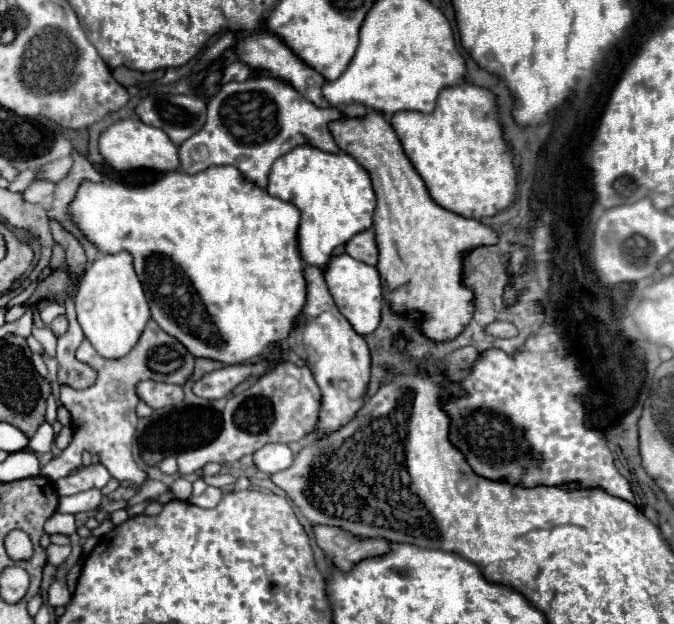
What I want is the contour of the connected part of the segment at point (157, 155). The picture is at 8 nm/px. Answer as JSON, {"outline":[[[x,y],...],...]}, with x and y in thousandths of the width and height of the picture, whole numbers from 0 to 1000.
{"outline":[[[177,192],[168,202],[162,202],[147,221],[147,240],[153,253],[177,276],[200,272],[200,269],[257,276],[266,272],[269,266],[266,237],[251,224],[251,218],[245,212],[236,212],[236,205],[224,205],[212,199],[209,192]]]}

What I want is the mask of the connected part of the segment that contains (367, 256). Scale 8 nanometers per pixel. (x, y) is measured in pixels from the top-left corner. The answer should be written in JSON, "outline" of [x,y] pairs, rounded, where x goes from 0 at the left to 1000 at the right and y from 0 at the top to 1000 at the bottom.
{"outline":[[[547,365],[545,372],[533,372],[527,375],[515,391],[512,391],[512,404],[518,410],[524,410],[527,417],[536,417],[542,423],[556,426],[559,413],[562,413],[562,401],[556,391],[556,369]]]}

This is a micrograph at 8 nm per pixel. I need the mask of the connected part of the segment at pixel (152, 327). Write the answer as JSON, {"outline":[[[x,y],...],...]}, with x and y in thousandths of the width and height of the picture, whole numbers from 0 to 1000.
{"outline":[[[227,513],[218,516],[218,526],[212,529],[206,548],[197,554],[197,561],[182,574],[153,574],[144,567],[144,561],[135,554],[132,545],[123,545],[114,558],[111,574],[117,580],[129,580],[144,593],[144,612],[135,622],[111,625],[105,619],[91,619],[91,644],[105,660],[105,683],[108,683],[108,705],[105,712],[91,724],[91,731],[79,734],[73,744],[61,750],[61,760],[88,769],[96,766],[102,756],[114,753],[120,747],[123,721],[135,728],[150,731],[150,744],[162,753],[168,766],[177,772],[200,772],[209,776],[215,769],[212,753],[203,750],[203,744],[194,734],[194,705],[203,683],[203,663],[200,651],[206,647],[203,638],[203,615],[212,609],[230,609],[230,612],[254,612],[254,615],[274,615],[280,603],[286,599],[289,574],[277,564],[266,545],[242,532]]]}

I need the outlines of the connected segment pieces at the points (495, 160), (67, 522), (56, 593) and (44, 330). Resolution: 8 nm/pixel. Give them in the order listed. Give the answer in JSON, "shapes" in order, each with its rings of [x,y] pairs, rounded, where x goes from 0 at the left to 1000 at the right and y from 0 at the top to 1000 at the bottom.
{"shapes":[[[[681,135],[654,144],[648,157],[648,173],[639,183],[628,179],[589,179],[580,189],[580,199],[598,231],[601,247],[613,260],[616,272],[625,279],[628,292],[639,317],[690,349],[714,353],[720,346],[734,346],[737,340],[755,333],[764,324],[767,311],[767,269],[764,250],[746,221],[746,202],[740,192],[737,157],[728,144],[702,138],[702,135]]],[[[82,821],[82,827],[76,827],[76,833],[70,833],[70,840],[67,840],[67,853],[70,856],[108,856],[108,853],[114,853],[111,827]]],[[[82,929],[70,949],[70,965],[73,971],[85,974],[85,971],[96,971],[105,958],[105,949],[99,942],[99,933],[96,929]]],[[[55,516],[55,519],[49,522],[49,538],[64,551],[64,558],[67,558],[67,564],[70,564],[73,571],[79,571],[79,567],[82,567],[85,542],[82,542],[82,535],[79,535],[70,522],[64,522],[61,516]]]]}

